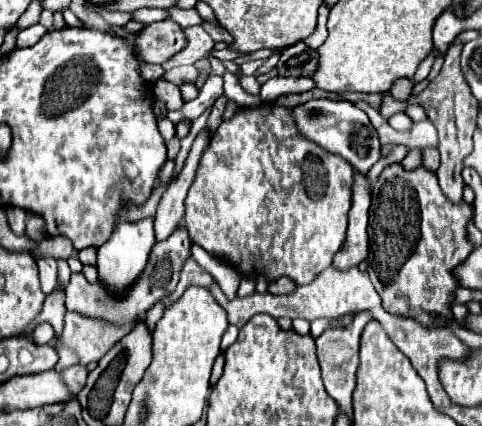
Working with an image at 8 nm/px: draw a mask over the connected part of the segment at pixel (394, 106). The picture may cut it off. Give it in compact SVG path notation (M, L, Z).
M385 95L385 101L383 101L383 105L381 105L379 111L381 111L385 117L391 117L391 115L401 113L401 111L405 111L405 109L407 109L407 103L397 101L397 99L391 99L389 95Z

